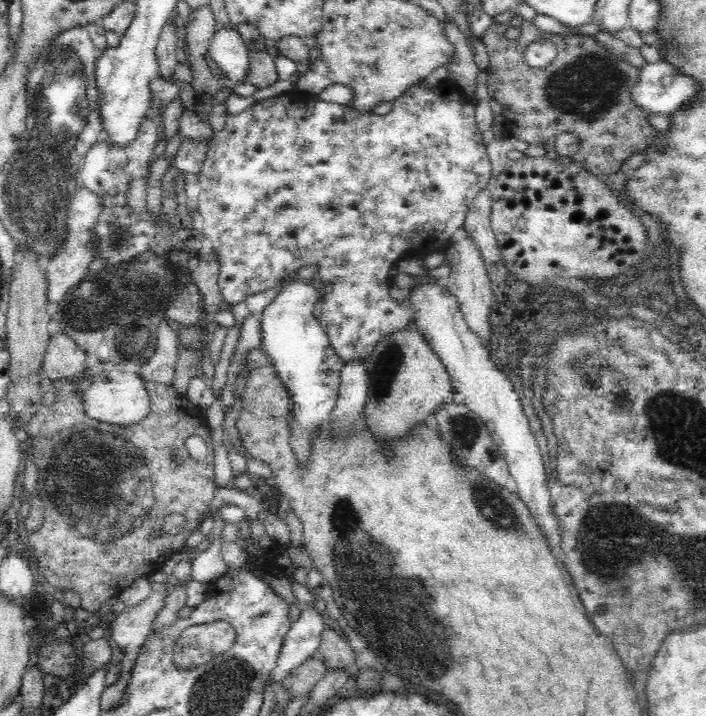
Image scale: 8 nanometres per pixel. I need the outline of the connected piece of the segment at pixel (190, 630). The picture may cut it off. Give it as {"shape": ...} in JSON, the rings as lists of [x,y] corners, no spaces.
{"shape":[[[227,620],[188,626],[174,644],[172,663],[180,671],[195,670],[232,648],[236,639],[237,632]]]}

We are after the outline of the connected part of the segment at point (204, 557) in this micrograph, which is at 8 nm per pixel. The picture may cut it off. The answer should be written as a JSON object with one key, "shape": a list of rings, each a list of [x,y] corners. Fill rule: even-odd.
{"shape":[[[219,516],[213,521],[211,533],[212,540],[210,546],[206,550],[203,550],[194,562],[191,564],[191,574],[193,580],[198,580],[198,582],[207,584],[212,582],[212,580],[218,580],[224,572],[228,572],[226,568],[226,563],[222,560],[222,532],[226,525],[224,518]]]}

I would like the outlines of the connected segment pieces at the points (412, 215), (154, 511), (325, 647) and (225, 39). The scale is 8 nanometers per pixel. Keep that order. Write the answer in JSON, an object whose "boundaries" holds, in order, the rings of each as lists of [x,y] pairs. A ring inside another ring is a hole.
{"boundaries":[[[[424,79],[420,80],[416,84],[412,84],[410,88],[406,88],[405,92],[402,92],[402,95],[398,96],[398,98],[392,101],[392,110],[388,112],[385,116],[370,116],[370,114],[356,114],[353,110],[350,110],[346,105],[332,103],[332,102],[324,102],[324,100],[318,100],[318,98],[304,98],[304,94],[299,89],[293,88],[291,91],[284,91],[274,97],[270,97],[267,99],[262,99],[262,102],[258,104],[256,102],[256,106],[250,106],[242,112],[242,114],[238,114],[238,116],[229,116],[227,118],[225,127],[214,133],[209,138],[208,150],[206,153],[206,158],[204,159],[202,168],[200,172],[198,172],[199,176],[199,185],[201,186],[201,191],[199,193],[199,205],[197,212],[200,216],[202,216],[203,228],[201,231],[201,236],[210,239],[213,246],[213,253],[216,255],[216,259],[218,259],[218,263],[220,263],[220,268],[218,268],[218,290],[220,290],[220,294],[223,297],[223,302],[226,302],[228,305],[234,305],[240,302],[243,302],[248,296],[252,294],[258,294],[258,292],[262,292],[263,290],[268,290],[268,288],[272,288],[274,285],[278,284],[280,280],[284,279],[286,276],[296,272],[302,266],[317,266],[318,267],[318,278],[324,284],[324,297],[322,299],[322,314],[317,318],[319,324],[324,328],[326,332],[327,338],[329,339],[330,345],[336,351],[336,355],[341,358],[341,360],[345,364],[350,364],[350,362],[365,362],[365,364],[370,360],[371,354],[374,352],[375,346],[380,344],[383,340],[386,340],[387,337],[392,336],[395,332],[402,332],[402,328],[406,328],[406,326],[413,326],[412,320],[413,315],[409,311],[407,306],[404,304],[398,304],[396,301],[392,300],[390,297],[389,290],[392,286],[392,276],[390,275],[390,268],[394,265],[394,260],[396,258],[400,258],[400,256],[404,257],[404,254],[414,254],[414,256],[419,256],[422,259],[428,254],[432,254],[432,252],[440,252],[443,253],[447,250],[450,245],[450,238],[452,238],[452,234],[460,235],[462,231],[462,226],[464,224],[465,215],[468,212],[469,206],[472,204],[474,197],[488,184],[488,180],[490,180],[490,159],[488,159],[488,155],[486,155],[487,147],[484,147],[484,143],[482,143],[482,138],[480,130],[476,127],[475,120],[475,110],[473,105],[471,107],[467,107],[466,105],[459,102],[452,102],[450,99],[450,95],[447,94],[446,87],[444,88],[444,84],[440,84],[440,86],[427,86],[424,84]]],[[[70,376],[70,378],[62,378],[62,380],[52,380],[56,391],[56,402],[52,406],[44,406],[44,399],[39,406],[37,412],[38,418],[41,420],[41,427],[38,428],[38,436],[34,436],[33,458],[37,465],[37,493],[42,499],[46,510],[44,510],[44,520],[42,526],[34,532],[26,532],[25,541],[29,546],[29,558],[32,563],[39,566],[41,573],[44,574],[46,582],[57,590],[58,596],[61,595],[61,589],[74,591],[80,599],[80,608],[89,612],[98,610],[108,598],[118,596],[119,592],[124,591],[136,582],[137,578],[149,578],[156,572],[160,571],[164,562],[174,555],[177,555],[184,547],[192,533],[195,533],[201,527],[201,522],[208,512],[208,506],[212,502],[214,490],[216,490],[216,482],[214,481],[214,469],[212,457],[214,456],[213,442],[208,426],[206,426],[206,415],[198,405],[188,401],[186,397],[176,391],[176,388],[170,384],[160,384],[159,382],[145,382],[146,392],[150,401],[150,410],[138,424],[133,424],[127,427],[122,425],[108,426],[108,423],[97,421],[86,416],[83,408],[83,391],[85,384],[88,382],[88,376]],[[190,436],[199,436],[204,439],[208,448],[205,458],[194,461],[190,458],[188,450],[185,448],[185,442]],[[174,456],[179,456],[180,462],[174,462]],[[170,514],[184,514],[187,518],[187,526],[178,535],[170,535],[162,529],[164,518]]],[[[326,626],[316,653],[330,671],[357,672],[354,661],[355,652],[337,627],[329,628]]],[[[236,25],[218,28],[207,49],[221,72],[234,82],[246,79],[250,60],[248,50]]]]}

